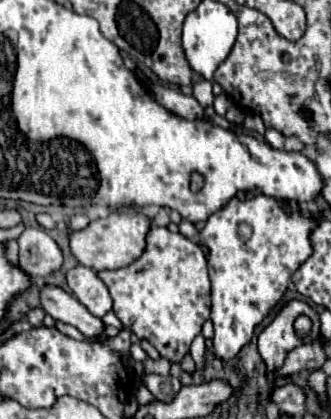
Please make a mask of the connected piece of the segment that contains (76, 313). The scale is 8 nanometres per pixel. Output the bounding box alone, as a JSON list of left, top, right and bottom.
[40,284,104,340]

